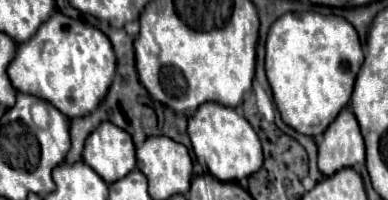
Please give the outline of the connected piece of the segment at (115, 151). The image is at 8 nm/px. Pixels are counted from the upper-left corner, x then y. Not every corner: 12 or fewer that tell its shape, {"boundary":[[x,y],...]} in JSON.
{"boundary":[[110,121],[82,157],[106,183],[136,167],[132,137]]}

